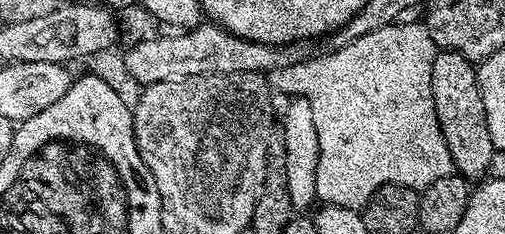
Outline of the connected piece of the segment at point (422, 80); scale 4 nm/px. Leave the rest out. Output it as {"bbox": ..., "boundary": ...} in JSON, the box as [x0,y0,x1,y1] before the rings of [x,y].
{"bbox":[269,23,453,210],"boundary":[[[398,23],[393,25],[386,25],[385,27],[377,27],[375,31],[369,31],[367,35],[361,35],[357,39],[353,39],[348,45],[341,46],[340,49],[331,49],[327,51],[324,57],[310,56],[306,61],[298,61],[297,63],[290,65],[288,69],[275,69],[269,74],[269,84],[276,94],[287,93],[291,97],[304,97],[309,99],[309,107],[313,111],[313,127],[317,127],[317,143],[319,144],[319,162],[317,163],[317,191],[315,192],[316,198],[323,205],[336,205],[337,207],[351,208],[355,210],[362,210],[363,206],[369,203],[369,199],[373,196],[377,190],[383,185],[404,185],[407,189],[414,189],[416,191],[422,191],[427,188],[428,185],[437,180],[438,177],[450,177],[453,173],[453,166],[451,163],[451,156],[449,155],[449,147],[445,143],[445,139],[441,135],[441,127],[437,123],[437,111],[433,107],[433,91],[431,90],[431,76],[433,75],[433,59],[437,52],[437,47],[433,43],[433,39],[429,35],[426,24],[420,23],[417,25],[400,25]]]}

